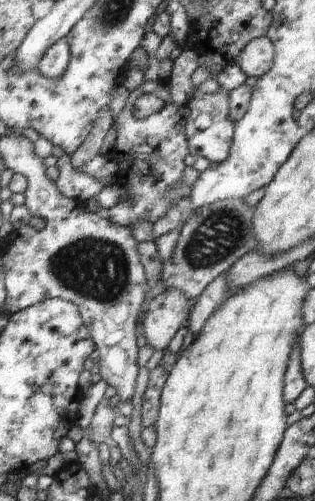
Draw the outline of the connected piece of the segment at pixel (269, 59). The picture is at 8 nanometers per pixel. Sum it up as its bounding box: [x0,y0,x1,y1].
[237,35,277,79]

